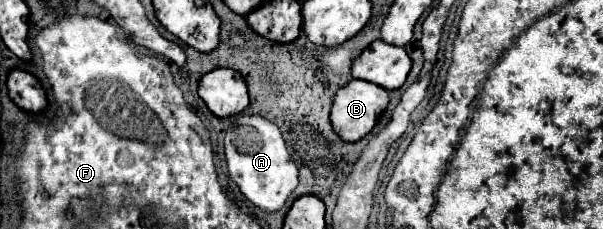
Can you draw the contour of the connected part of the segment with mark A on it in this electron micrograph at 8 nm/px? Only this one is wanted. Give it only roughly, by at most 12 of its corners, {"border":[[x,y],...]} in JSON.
{"border":[[238,114],[226,130],[228,174],[276,212],[298,186],[282,132]]}

